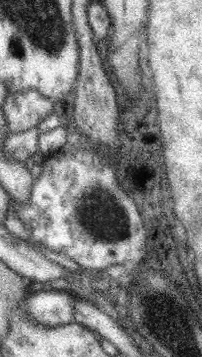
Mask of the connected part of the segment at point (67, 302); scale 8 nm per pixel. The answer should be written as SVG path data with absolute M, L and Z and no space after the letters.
M44 288L29 295L26 311L40 325L65 327L75 319L76 301L77 296L68 289L59 291Z

